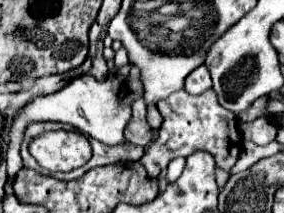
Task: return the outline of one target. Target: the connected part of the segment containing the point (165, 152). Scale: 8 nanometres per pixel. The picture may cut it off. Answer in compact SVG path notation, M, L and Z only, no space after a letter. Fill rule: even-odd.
M207 89L201 95L189 95L187 91L177 91L169 95L167 99L157 103L161 115L163 115L163 125L157 131L157 137L141 157L141 165L147 169L149 175L157 177L171 159L175 157L189 157L195 151L207 151L213 155L217 167L223 171L231 171L233 165L239 159L241 153L241 133L237 131L237 117L231 115L219 101L213 89Z

